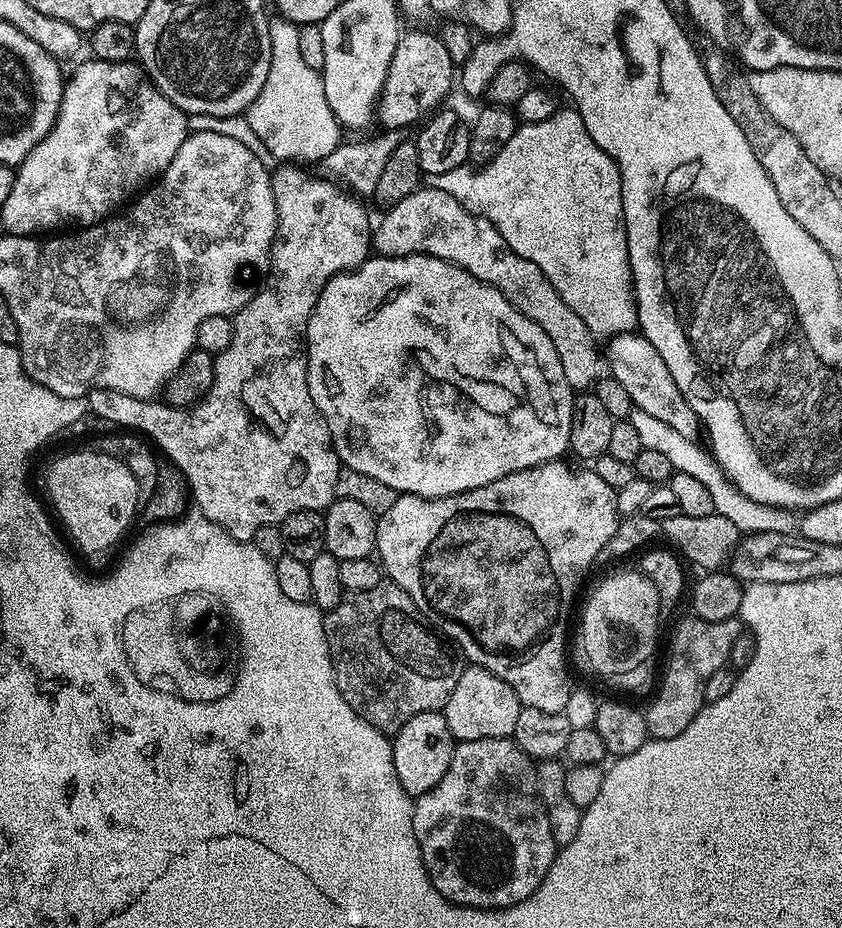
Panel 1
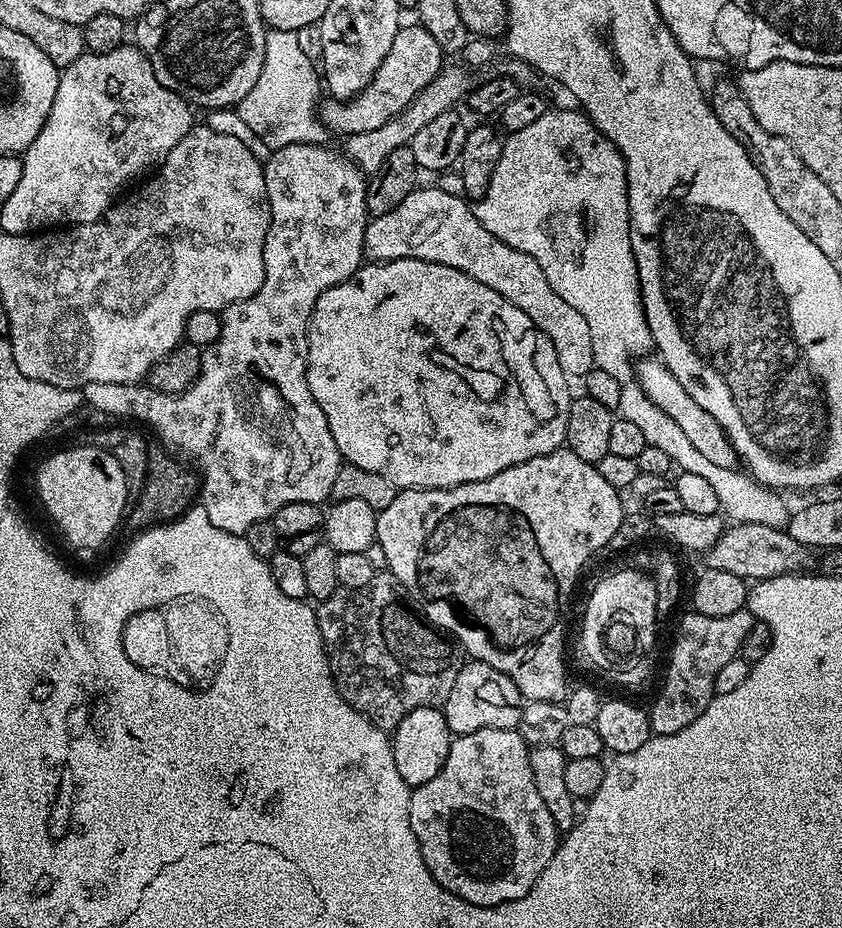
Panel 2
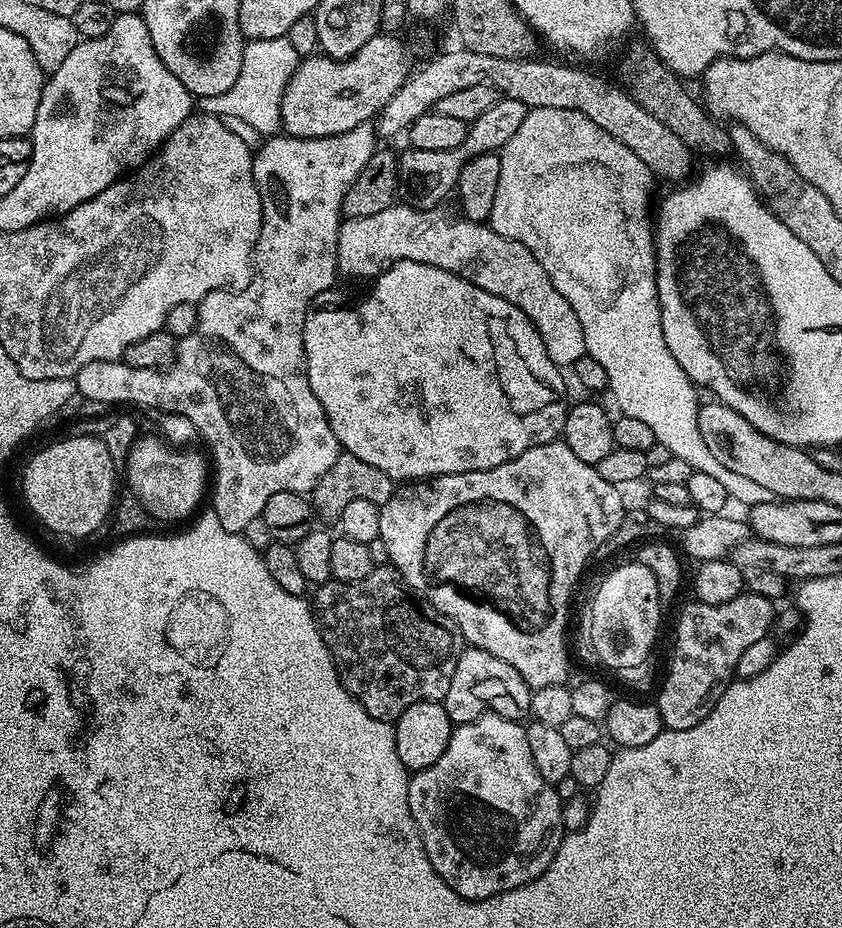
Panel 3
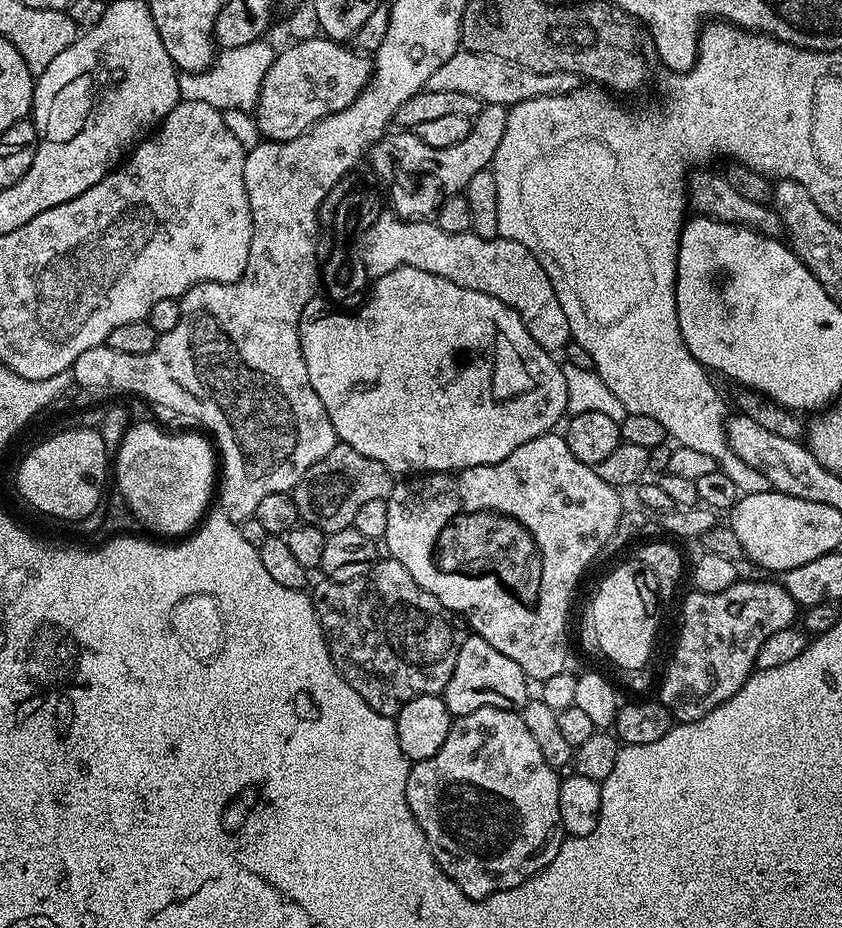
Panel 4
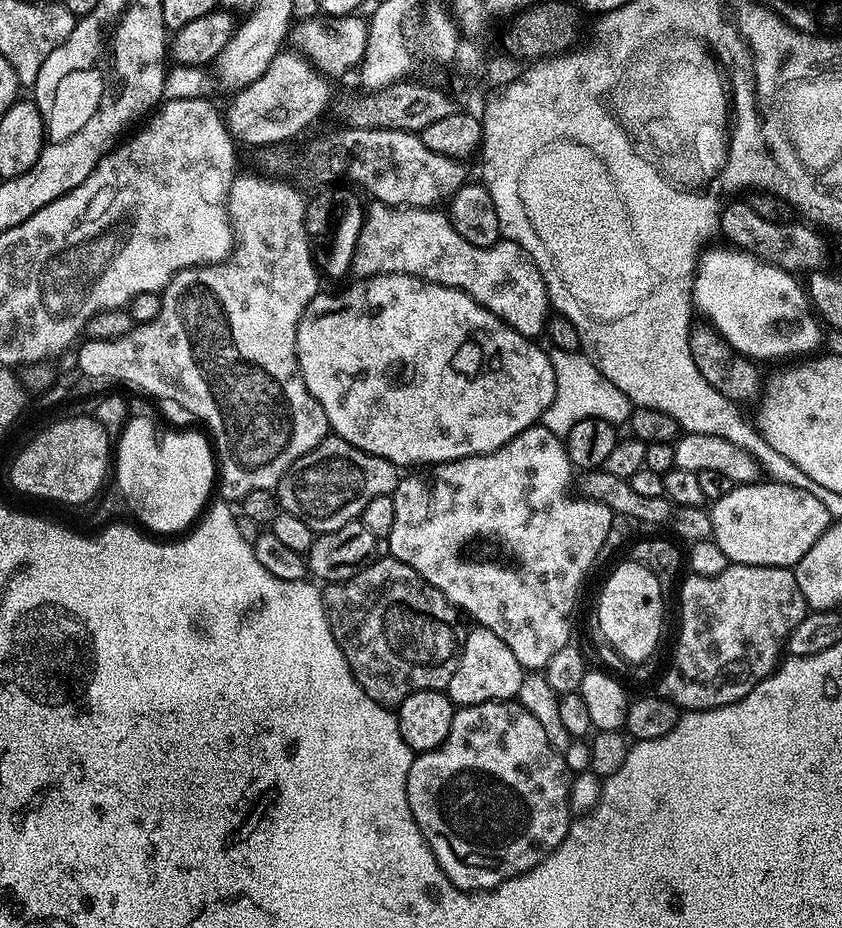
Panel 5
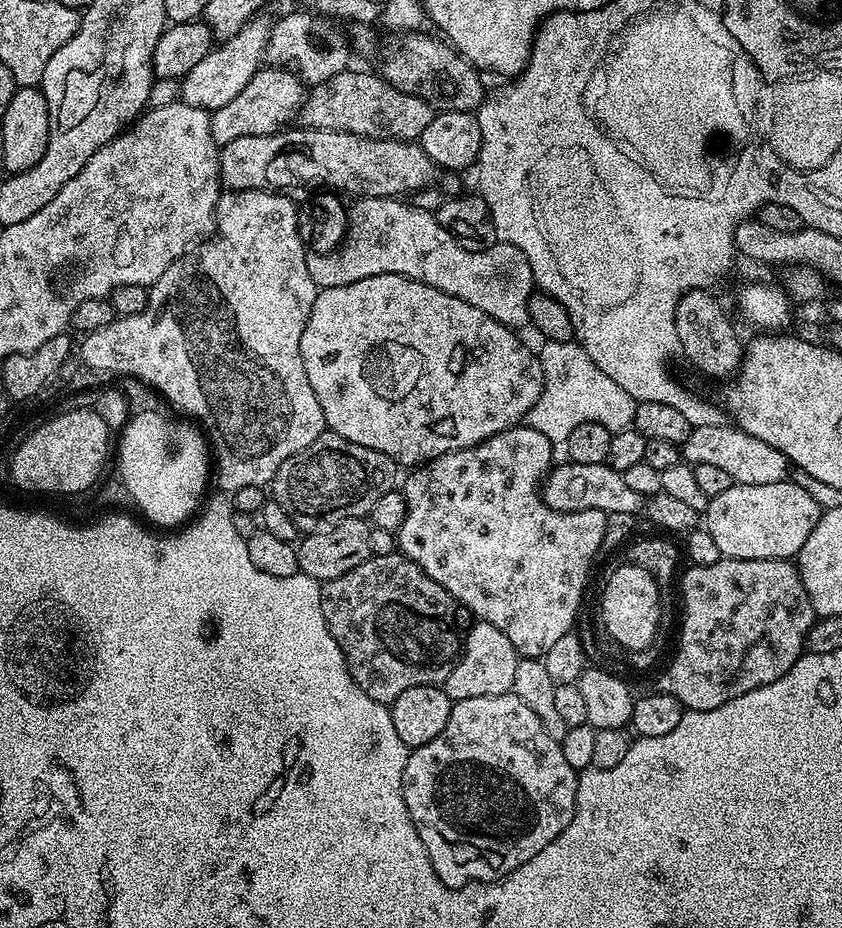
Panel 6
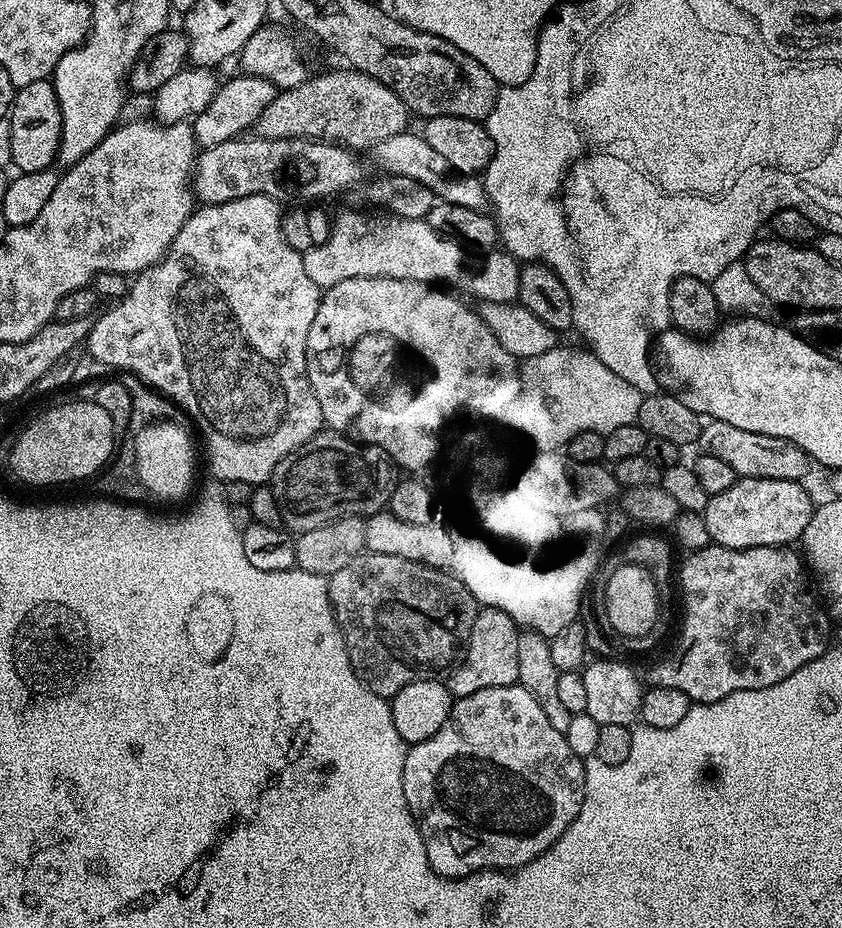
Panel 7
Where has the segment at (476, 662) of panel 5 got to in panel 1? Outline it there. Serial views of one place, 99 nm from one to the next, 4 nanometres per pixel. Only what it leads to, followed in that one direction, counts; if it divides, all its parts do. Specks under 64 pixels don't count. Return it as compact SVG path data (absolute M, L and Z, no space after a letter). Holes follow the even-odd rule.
M468 666L458 678L458 686L454 686L454 691L450 693L442 711L446 726L450 726L453 740L459 742L478 738L511 737L514 726L518 723L521 707L518 694L502 678L485 668Z

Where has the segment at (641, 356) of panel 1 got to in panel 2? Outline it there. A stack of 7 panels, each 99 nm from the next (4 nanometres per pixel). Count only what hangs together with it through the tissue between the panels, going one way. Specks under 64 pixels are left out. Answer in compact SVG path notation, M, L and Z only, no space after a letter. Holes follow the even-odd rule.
M641 359L638 364L638 383L640 389L646 394L646 398L650 398L650 402L654 402L658 410L666 410L666 414L670 414L670 418L678 422L678 427L685 432L686 438L690 438L690 443L698 449L698 454L702 454L710 462L715 462L717 466L737 467L736 451L732 448L732 443L728 441L728 435L724 433L722 426L718 426L715 418L706 414L706 410L702 410L702 406L698 406L698 402L694 402L694 398L690 398L686 390L682 390L682 382L678 382L678 378L670 374L663 360Z

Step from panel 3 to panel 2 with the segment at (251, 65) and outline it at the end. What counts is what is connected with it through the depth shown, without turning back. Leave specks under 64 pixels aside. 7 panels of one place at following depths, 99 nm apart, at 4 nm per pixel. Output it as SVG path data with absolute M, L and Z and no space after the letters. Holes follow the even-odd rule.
M274 28L265 31L264 37L266 54L262 74L258 74L258 82L254 82L250 94L235 105L234 112L268 150L295 144L324 144L330 133L318 115L322 76L317 65L301 51L295 32Z

